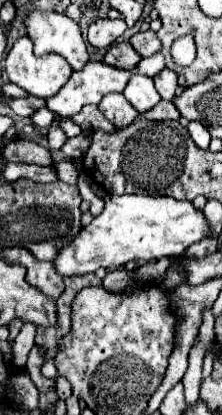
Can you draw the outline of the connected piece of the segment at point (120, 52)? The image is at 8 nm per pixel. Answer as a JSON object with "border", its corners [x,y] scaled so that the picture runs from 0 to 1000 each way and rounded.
{"border":[[[514,104],[486,118],[468,152],[532,161],[532,166],[604,166],[631,152],[631,142],[640,137],[604,123],[604,113],[586,104]]]}

